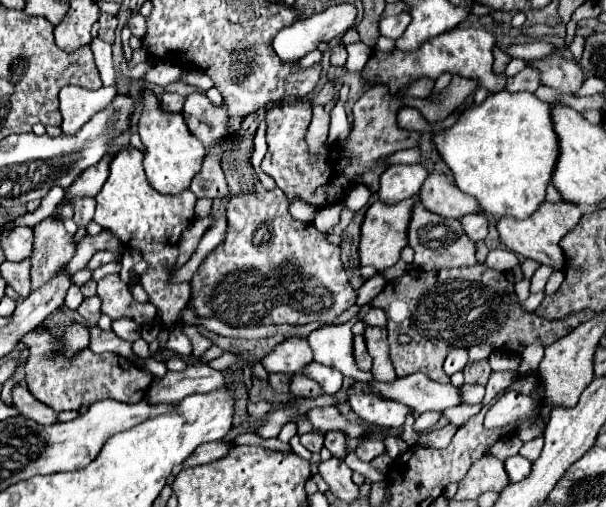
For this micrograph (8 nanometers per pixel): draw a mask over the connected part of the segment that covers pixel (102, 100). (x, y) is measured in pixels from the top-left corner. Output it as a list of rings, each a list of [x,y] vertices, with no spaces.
[[[64,86],[60,90],[60,112],[64,122],[60,124],[64,134],[76,134],[94,114],[104,110],[114,96],[118,94],[116,86],[104,86],[100,90],[86,90],[78,86]]]

